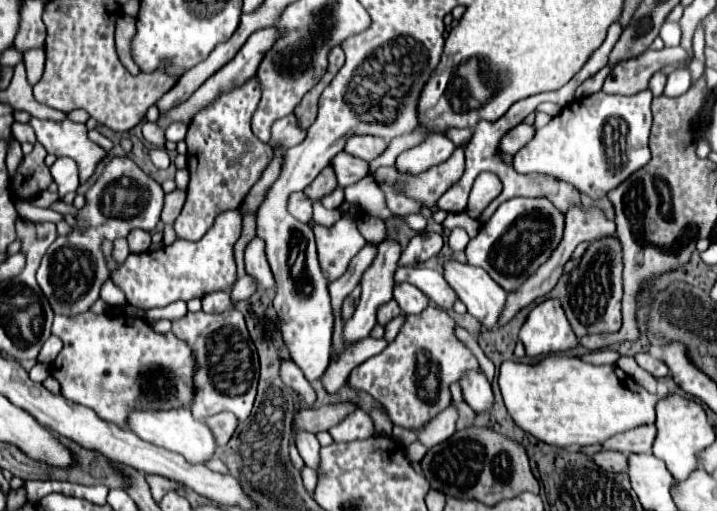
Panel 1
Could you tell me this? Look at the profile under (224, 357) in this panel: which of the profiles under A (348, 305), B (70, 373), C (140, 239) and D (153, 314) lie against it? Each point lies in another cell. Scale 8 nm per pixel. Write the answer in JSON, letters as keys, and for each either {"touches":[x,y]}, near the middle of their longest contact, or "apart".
{"A":"apart","B":{"touches":[195,363]},"C":"apart","D":{"touches":[181,318]}}

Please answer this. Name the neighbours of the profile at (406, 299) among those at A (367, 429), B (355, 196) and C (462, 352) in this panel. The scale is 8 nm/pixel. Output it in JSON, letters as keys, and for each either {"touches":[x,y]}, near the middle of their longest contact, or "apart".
{"A":"apart","B":"apart","C":{"touches":[419,313]}}

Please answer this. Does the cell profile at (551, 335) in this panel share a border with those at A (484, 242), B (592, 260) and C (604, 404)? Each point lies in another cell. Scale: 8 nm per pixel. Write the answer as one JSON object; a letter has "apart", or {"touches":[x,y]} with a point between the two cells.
{"A":"apart","B":{"touches":[568,320]},"C":{"touches":[546,355]}}

